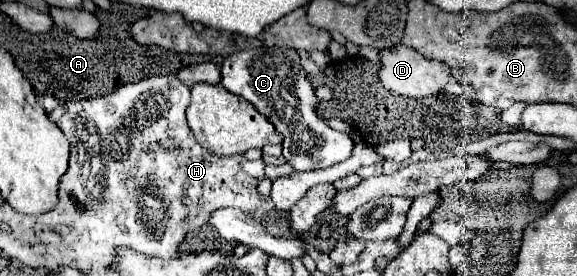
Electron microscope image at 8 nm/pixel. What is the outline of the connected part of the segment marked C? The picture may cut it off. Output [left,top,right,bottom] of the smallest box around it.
[222,47,354,171]

